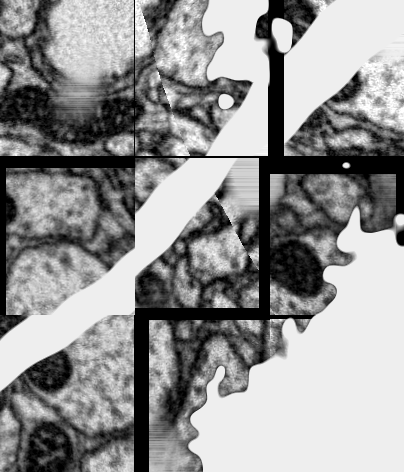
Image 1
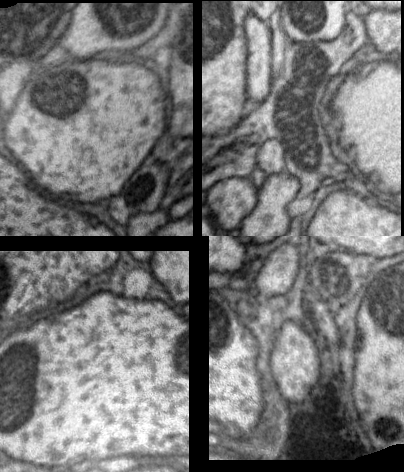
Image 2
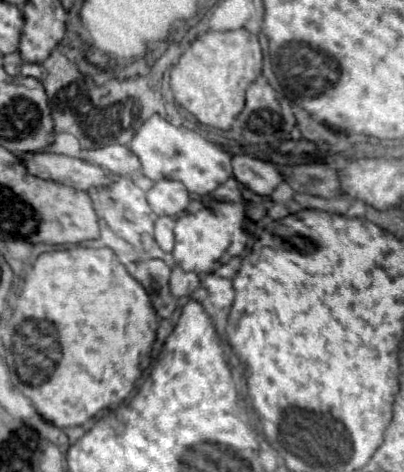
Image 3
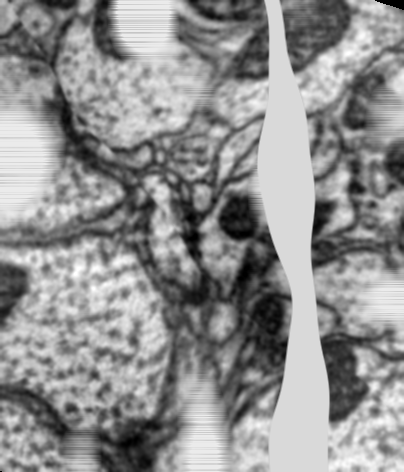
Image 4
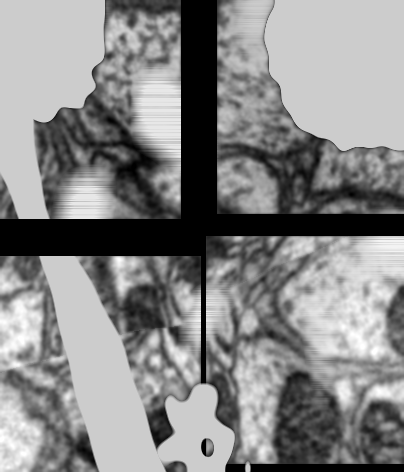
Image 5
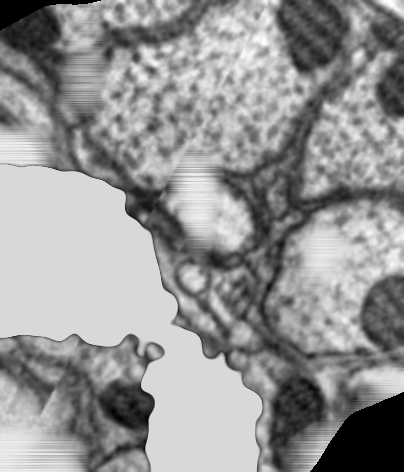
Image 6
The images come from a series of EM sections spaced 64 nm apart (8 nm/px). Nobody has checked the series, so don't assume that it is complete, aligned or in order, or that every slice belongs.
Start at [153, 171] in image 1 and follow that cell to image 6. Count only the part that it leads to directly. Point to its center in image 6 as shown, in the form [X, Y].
[194, 276]

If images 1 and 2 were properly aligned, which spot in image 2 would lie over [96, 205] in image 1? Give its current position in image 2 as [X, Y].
[215, 134]

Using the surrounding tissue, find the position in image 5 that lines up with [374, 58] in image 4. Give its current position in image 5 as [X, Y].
[240, 447]

